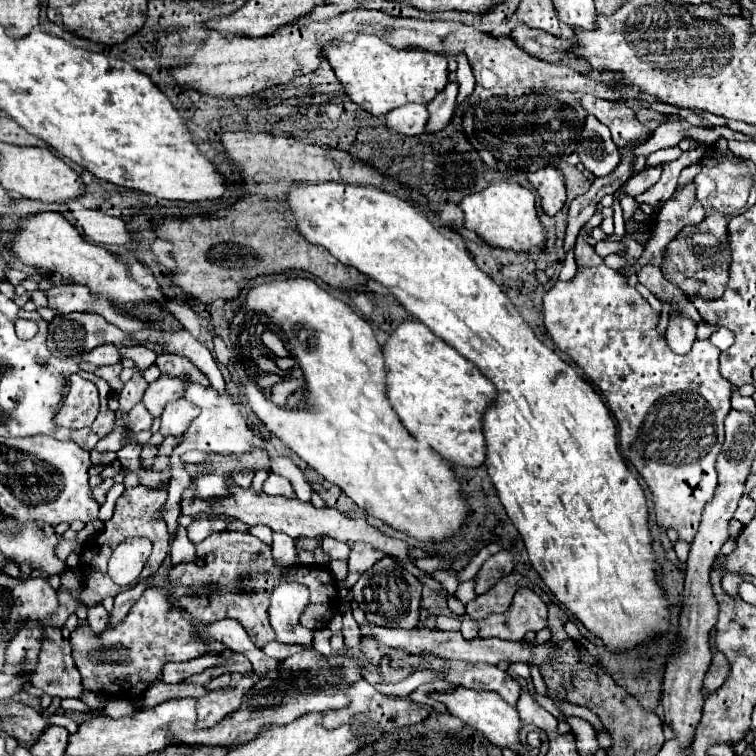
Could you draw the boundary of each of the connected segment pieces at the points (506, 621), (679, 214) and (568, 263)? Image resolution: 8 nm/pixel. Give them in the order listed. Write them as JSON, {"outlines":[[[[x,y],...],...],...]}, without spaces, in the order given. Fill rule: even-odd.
{"outlines":[[[[520,588],[514,594],[510,608],[500,616],[480,620],[480,638],[500,638],[520,642],[526,632],[538,632],[546,626],[546,604],[530,588]]],[[[686,184],[684,188],[678,188],[676,194],[660,208],[652,222],[652,238],[646,244],[646,250],[636,266],[620,270],[624,276],[630,276],[632,272],[638,272],[644,264],[662,264],[662,254],[666,244],[676,238],[680,228],[698,224],[704,218],[704,208],[694,196],[694,184]]],[[[574,247],[567,253],[563,268],[560,272],[559,279],[568,281],[572,279],[577,271],[577,265],[574,256]]]]}

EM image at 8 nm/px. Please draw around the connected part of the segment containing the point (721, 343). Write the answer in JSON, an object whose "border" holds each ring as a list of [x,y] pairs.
{"border":[[[720,328],[716,334],[712,334],[710,342],[718,348],[718,350],[728,350],[734,344],[734,334],[726,328]]]}

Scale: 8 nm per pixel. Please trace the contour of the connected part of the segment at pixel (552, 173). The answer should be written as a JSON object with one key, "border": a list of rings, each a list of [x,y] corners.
{"border":[[[548,166],[542,170],[530,172],[528,180],[542,198],[542,210],[554,216],[566,202],[566,186],[564,186],[562,172],[554,166]]]}

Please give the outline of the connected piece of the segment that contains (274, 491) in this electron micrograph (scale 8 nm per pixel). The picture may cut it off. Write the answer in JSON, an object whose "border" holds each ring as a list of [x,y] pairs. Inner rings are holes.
{"border":[[[272,473],[263,483],[263,492],[268,496],[284,496],[284,498],[296,498],[294,488],[290,481],[282,476]]]}

